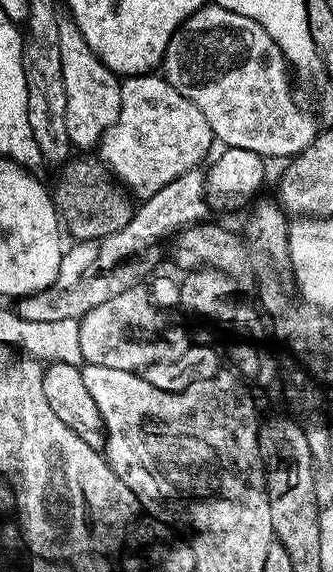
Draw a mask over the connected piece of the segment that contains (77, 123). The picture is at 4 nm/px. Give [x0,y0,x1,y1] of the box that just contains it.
[58,17,122,148]

